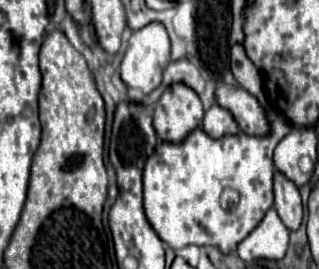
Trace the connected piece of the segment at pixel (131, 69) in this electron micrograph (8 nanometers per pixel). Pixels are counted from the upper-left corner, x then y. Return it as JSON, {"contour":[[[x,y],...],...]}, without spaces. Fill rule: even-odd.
{"contour":[[[151,23],[133,31],[129,49],[121,61],[121,79],[145,95],[161,85],[159,65],[169,61],[169,37],[161,23]]]}

